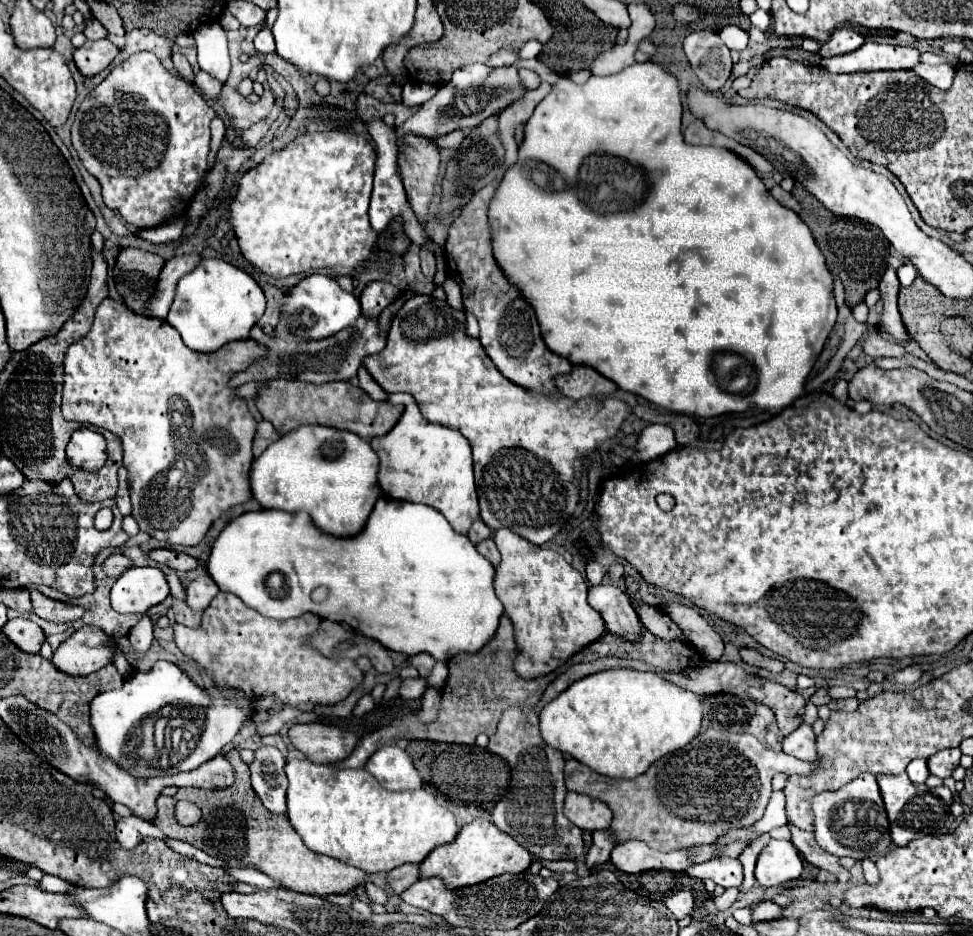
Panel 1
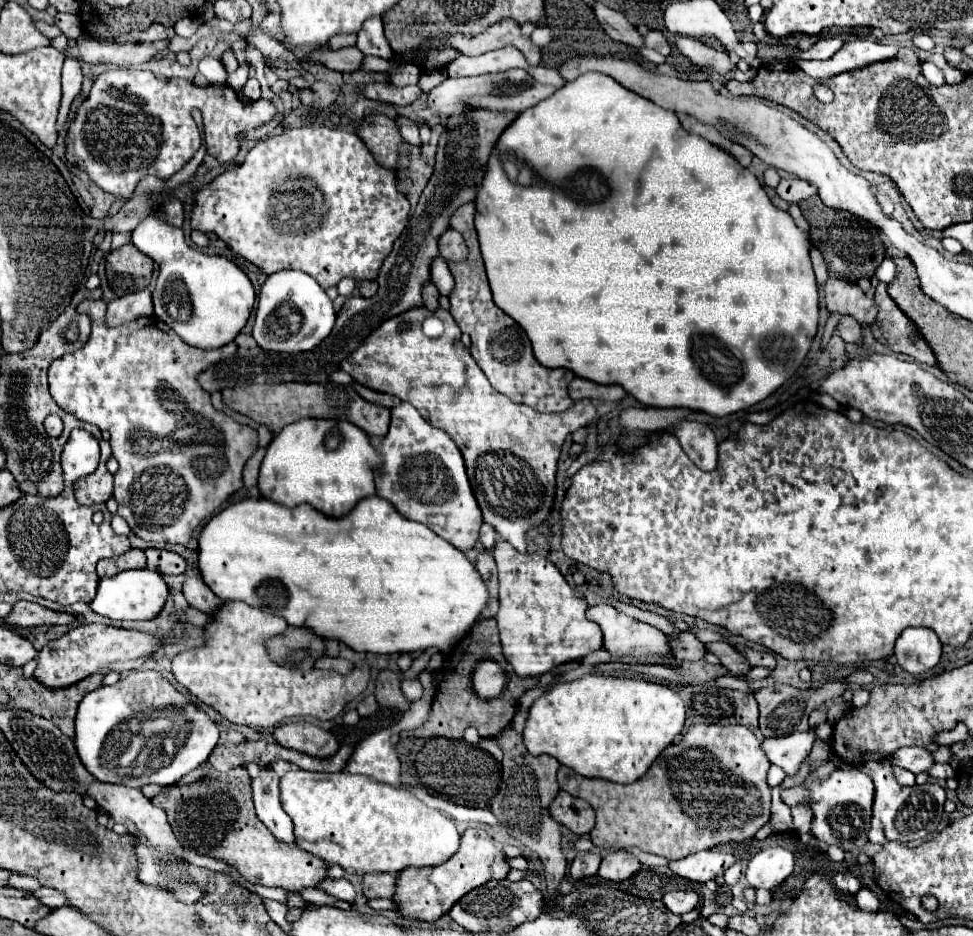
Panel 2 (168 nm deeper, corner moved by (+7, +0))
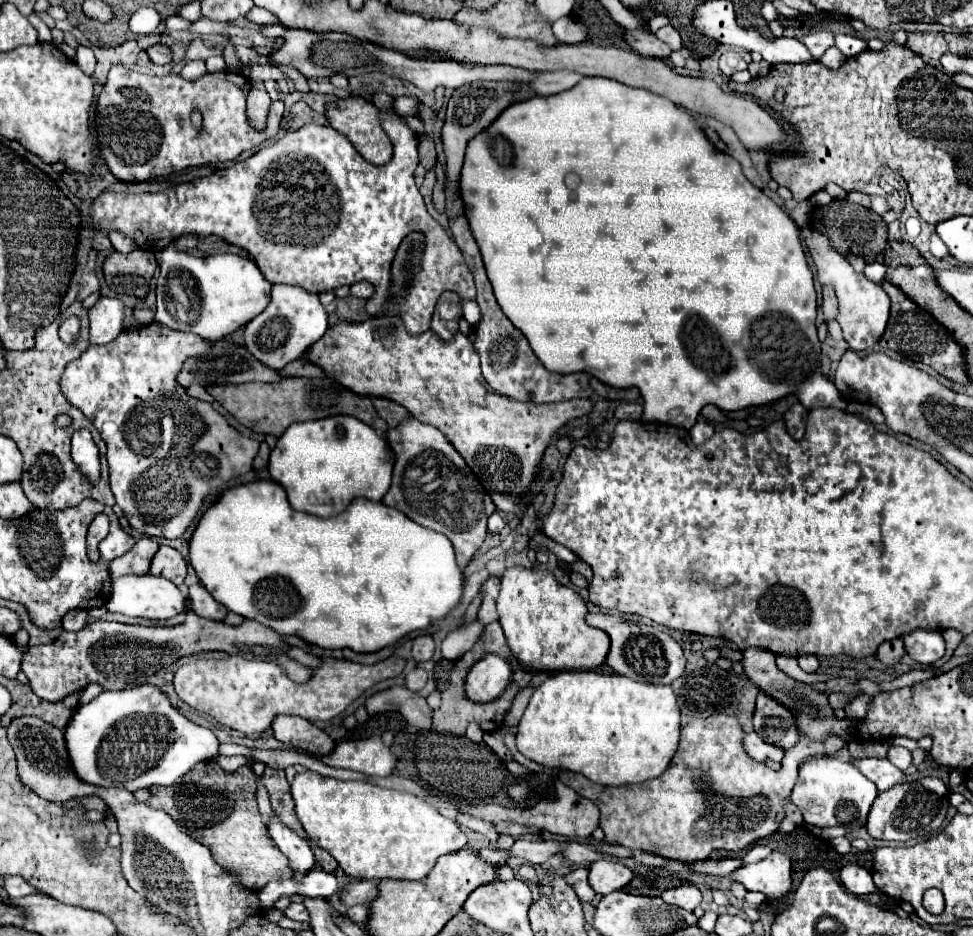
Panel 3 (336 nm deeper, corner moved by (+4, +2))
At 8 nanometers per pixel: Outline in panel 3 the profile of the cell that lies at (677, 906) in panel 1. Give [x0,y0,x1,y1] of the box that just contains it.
[662,885,702,911]

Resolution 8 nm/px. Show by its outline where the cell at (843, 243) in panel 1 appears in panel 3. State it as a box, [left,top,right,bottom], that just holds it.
[810,199,888,263]

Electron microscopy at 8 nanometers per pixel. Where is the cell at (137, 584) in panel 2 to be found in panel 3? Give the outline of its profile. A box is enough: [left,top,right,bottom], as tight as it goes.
[106,575,186,619]

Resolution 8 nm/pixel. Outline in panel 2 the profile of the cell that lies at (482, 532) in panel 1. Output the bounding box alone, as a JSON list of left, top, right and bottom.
[479,525,495,549]

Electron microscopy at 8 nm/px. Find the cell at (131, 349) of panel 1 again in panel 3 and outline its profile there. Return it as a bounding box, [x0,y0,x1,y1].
[60,321,260,539]

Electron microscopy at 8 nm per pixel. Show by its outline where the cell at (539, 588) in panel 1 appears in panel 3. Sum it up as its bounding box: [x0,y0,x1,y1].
[496,567,610,671]

